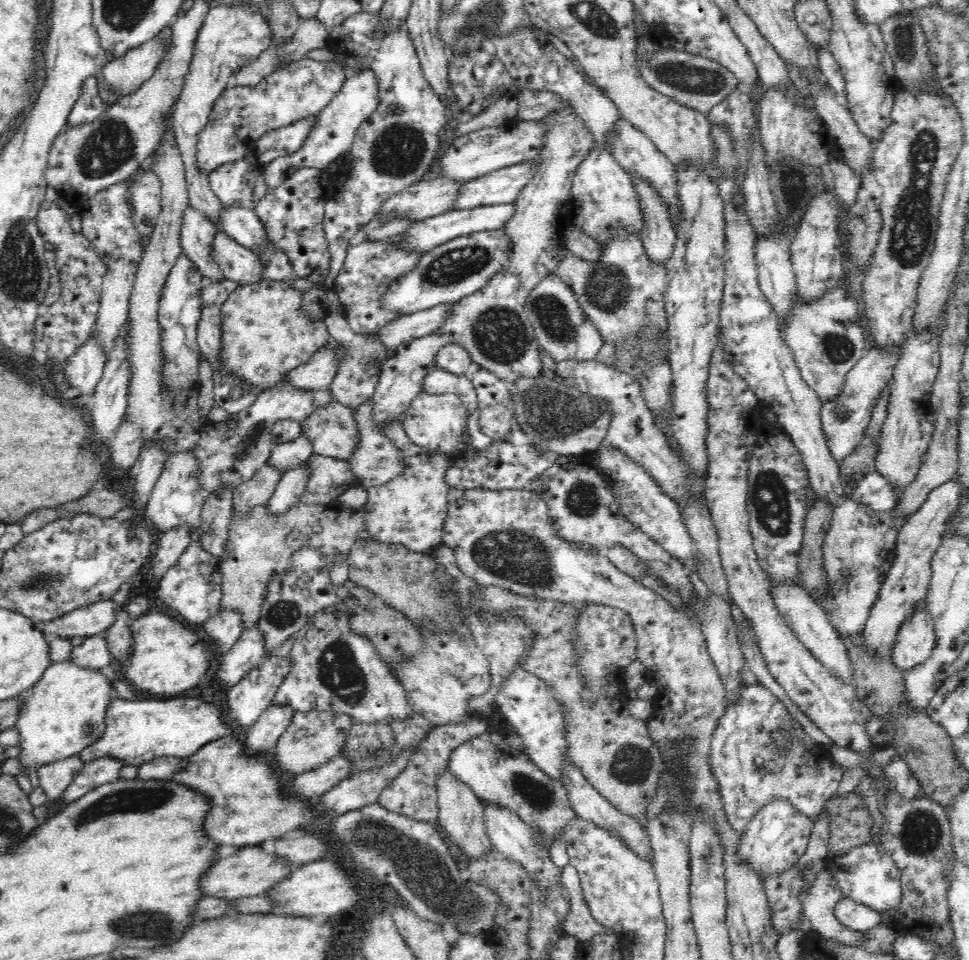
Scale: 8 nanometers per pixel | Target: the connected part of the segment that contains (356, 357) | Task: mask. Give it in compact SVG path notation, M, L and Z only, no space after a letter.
M330 312L323 318L323 321L330 333L331 340L336 340L336 342L344 345L348 351L346 360L342 362L329 388L331 396L340 404L353 409L355 406L361 405L366 399L373 398L381 373L381 364L385 361L389 351L379 343L374 333L366 335L354 332L341 314Z

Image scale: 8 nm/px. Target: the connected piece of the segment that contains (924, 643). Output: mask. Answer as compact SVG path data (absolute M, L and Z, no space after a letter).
M927 609L918 610L901 625L891 650L891 661L902 672L916 668L932 656L936 646L934 619Z

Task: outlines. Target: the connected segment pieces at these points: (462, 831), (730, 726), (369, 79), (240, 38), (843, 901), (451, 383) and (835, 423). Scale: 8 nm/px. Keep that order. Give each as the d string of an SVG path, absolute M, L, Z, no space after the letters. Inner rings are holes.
M450 769L442 771L437 780L437 801L439 808L437 821L442 831L449 835L449 838L458 844L470 858L480 858L494 849L494 844L487 833L482 802L470 785L458 779Z
M759 681L752 686L744 686L737 699L732 699L727 692L725 700L725 713L719 718L713 732L709 763L713 775L719 782L721 801L724 803L724 812L730 826L741 834L754 815L765 804L774 800L787 800L802 814L812 818L822 813L826 802L835 794L843 774L841 768L830 762L830 756L826 756L824 746L818 746L803 726L787 711L782 701ZM778 729L784 729L788 733L788 739L793 743L786 753L771 738L771 734Z
M332 45L323 49L312 49L307 52L307 57L316 61L338 61L346 66L344 73L346 80L338 94L325 106L315 117L316 126L312 128L312 132L308 134L306 142L302 144L302 148L298 152L294 152L292 156L282 156L274 158L270 164L265 167L261 174L267 187L271 190L280 186L285 180L302 168L324 169L334 163L343 153L351 151L356 136L356 130L360 127L360 123L367 119L368 115L376 110L379 103L379 92L376 75L373 70L366 68L359 71L359 62L354 56L346 55L342 51Z
M242 2L242 4L228 4L228 6L211 8L197 34L189 73L186 74L182 92L171 112L173 134L183 159L184 169L186 169L185 181L190 205L202 215L206 215L214 223L218 233L225 233L219 228L219 214L225 206L211 190L209 175L199 169L198 140L210 120L214 101L231 84L234 72L241 69L243 65L254 62L260 53L271 44L269 24L259 13L257 6Z
M844 897L838 900L834 909L837 919L850 930L866 932L882 922L880 911L864 906L851 898Z
M434 366L425 376L423 390L428 394L457 394L467 408L468 414L478 408L477 394L472 381L465 376L446 372Z
M878 347L866 350L864 356L847 372L843 380L842 390L836 398L821 401L823 431L827 438L832 457L840 463L857 448L868 425L870 425L876 400L880 398L882 390L893 380L893 370L899 361L896 351L886 353Z

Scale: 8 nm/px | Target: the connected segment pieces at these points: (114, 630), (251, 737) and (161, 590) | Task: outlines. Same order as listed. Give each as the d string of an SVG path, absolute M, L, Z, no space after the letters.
M118 611L116 620L110 628L101 634L112 653L114 662L124 663L129 661L132 654L132 646L134 646L134 637L132 637L132 629L130 629L130 614L127 611Z
M270 705L268 710L241 734L246 751L252 754L270 754L280 735L288 728L295 711L287 706Z
M201 541L190 544L178 557L176 564L171 566L161 577L158 586L158 598L182 618L184 624L198 629L204 622L212 619L220 611L222 596L222 573L220 560L206 552Z

